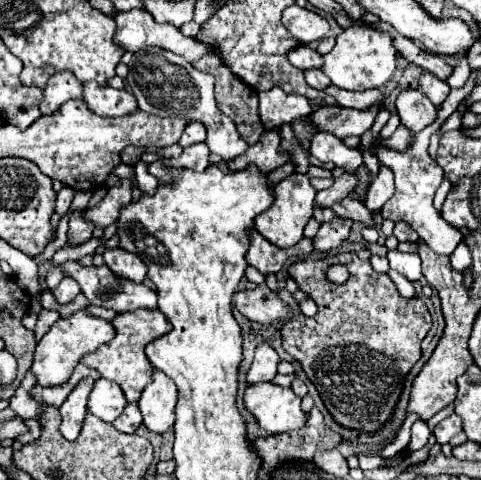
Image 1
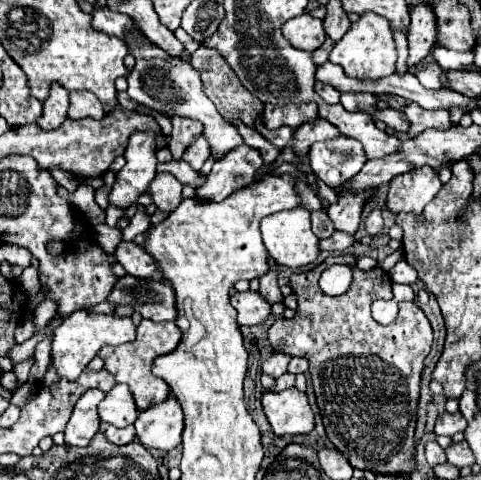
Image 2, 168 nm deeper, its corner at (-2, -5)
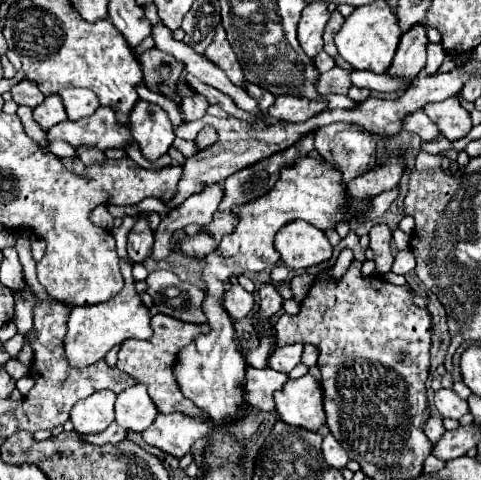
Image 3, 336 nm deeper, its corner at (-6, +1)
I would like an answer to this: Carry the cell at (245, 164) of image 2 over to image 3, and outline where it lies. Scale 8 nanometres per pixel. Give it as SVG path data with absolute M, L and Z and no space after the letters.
M214 183L214 185L206 185L202 189L202 193L194 193L192 197L188 197L182 205L178 205L170 215L166 215L158 229L154 231L154 259L164 259L168 257L168 253L172 251L170 245L170 235L190 223L198 223L198 225L208 225L212 221L212 215L216 213L220 201L224 197L224 189Z

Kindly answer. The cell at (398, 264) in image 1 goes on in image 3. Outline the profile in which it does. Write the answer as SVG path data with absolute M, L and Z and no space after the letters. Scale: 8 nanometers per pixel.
M404 249L404 251L400 251L396 257L394 257L394 265L392 265L392 271L394 273L398 273L398 275L406 275L406 273L410 273L410 271L414 271L414 255L408 251L408 249Z

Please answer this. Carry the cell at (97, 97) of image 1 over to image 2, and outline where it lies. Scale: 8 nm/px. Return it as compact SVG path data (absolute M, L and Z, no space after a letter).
M74 91L70 93L70 109L68 117L70 119L102 119L106 113L102 109L102 103L90 93L90 91Z

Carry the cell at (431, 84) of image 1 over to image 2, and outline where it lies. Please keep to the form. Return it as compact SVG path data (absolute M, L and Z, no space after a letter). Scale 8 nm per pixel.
M428 61L428 63L416 73L418 81L420 81L426 89L440 89L440 87L442 87L440 75L442 75L442 69L436 65L436 61Z

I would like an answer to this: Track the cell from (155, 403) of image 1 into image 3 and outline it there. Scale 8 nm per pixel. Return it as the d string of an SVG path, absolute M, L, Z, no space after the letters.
M158 413L154 423L146 431L142 431L142 439L148 445L154 445L164 453L170 453L180 459L190 451L192 443L200 437L206 437L206 433L206 421L196 421L194 417L184 413Z

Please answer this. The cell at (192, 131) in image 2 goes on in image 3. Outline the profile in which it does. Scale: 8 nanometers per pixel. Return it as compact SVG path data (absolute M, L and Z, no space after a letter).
M196 95L196 97L186 97L186 101L182 101L182 119L184 121L196 121L202 119L206 109L208 109L208 101L204 95Z

